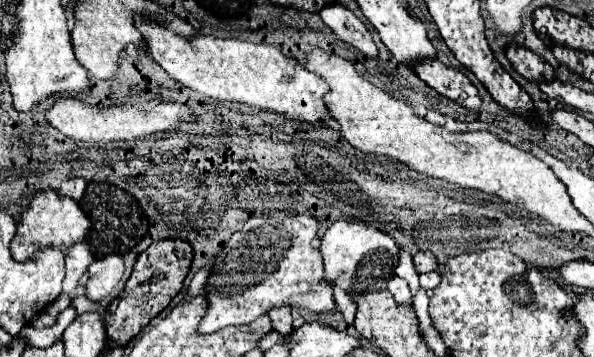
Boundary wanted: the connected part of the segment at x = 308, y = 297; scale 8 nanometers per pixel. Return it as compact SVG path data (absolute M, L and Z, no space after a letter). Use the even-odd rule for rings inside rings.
M309 212L251 216L217 256L205 288L209 310L199 324L199 332L211 334L225 326L249 324L275 306L297 306L313 312L331 310L335 300L331 286L323 284L323 256L311 244L317 238L317 230L319 220Z

